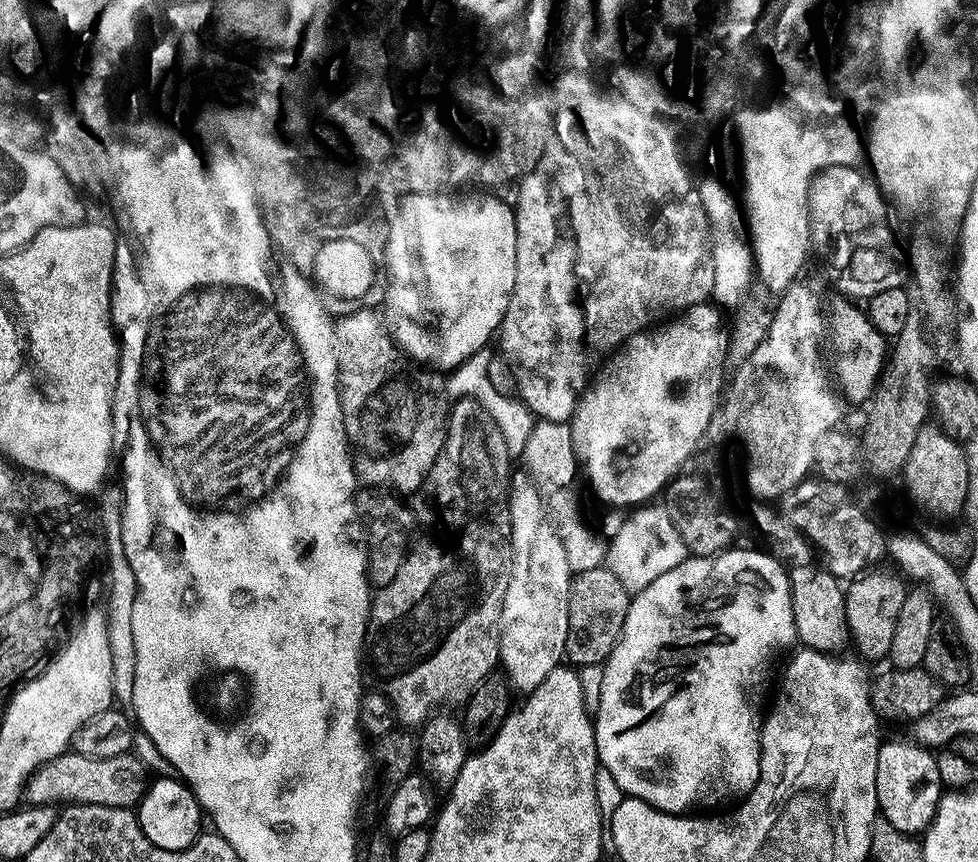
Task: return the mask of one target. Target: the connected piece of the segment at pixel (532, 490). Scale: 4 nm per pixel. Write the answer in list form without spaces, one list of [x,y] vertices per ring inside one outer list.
[[[517,475],[510,488],[512,502],[512,547],[510,567],[506,573],[504,586],[504,605],[500,611],[498,625],[498,647],[502,672],[520,691],[520,694],[533,692],[548,675],[561,667],[565,659],[564,647],[568,632],[568,595],[572,590],[574,573],[567,564],[566,550],[556,532],[556,525],[535,483],[527,475]]]

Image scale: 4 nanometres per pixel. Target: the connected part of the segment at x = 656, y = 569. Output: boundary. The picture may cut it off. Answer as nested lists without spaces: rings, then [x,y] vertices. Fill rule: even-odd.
[[[644,506],[633,511],[608,547],[606,567],[629,594],[646,590],[646,586],[658,582],[662,574],[670,574],[670,570],[682,566],[685,560],[689,559],[686,546],[670,518],[667,507],[652,507],[656,506]]]

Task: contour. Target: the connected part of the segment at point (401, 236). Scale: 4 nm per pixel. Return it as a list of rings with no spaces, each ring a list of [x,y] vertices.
[[[456,194],[413,195],[411,198],[405,199],[399,209],[398,219],[391,225],[391,227],[393,226],[392,237],[388,240],[388,272],[392,277],[388,280],[388,312],[386,311],[386,316],[390,321],[390,331],[397,348],[404,353],[409,361],[417,360],[420,363],[417,365],[428,370],[435,370],[440,374],[448,374],[462,367],[468,359],[478,354],[483,348],[489,347],[497,339],[502,322],[506,318],[506,310],[512,301],[516,285],[516,267],[518,266],[518,226],[513,205],[508,205],[506,201],[499,200],[496,196],[468,196],[465,200],[459,200],[458,197],[460,196]]]

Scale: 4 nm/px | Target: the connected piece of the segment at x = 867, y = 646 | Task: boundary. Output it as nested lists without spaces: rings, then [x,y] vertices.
[[[872,570],[851,581],[844,593],[850,644],[851,647],[856,647],[857,657],[864,656],[867,652],[872,656],[883,657],[890,652],[898,616],[902,611],[906,595],[905,581],[899,575],[891,576],[888,572],[880,571],[884,570]]]

